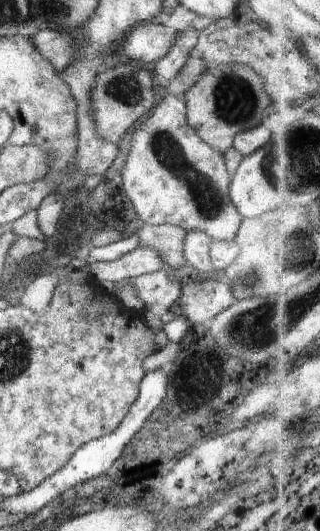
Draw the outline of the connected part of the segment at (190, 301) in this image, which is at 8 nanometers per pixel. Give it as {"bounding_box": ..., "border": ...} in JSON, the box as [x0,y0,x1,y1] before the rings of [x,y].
{"bounding_box":[174,277,236,326],"border":[[[220,277],[215,281],[185,281],[181,286],[180,296],[174,309],[189,321],[190,326],[209,326],[219,312],[236,303],[234,294]]]}

